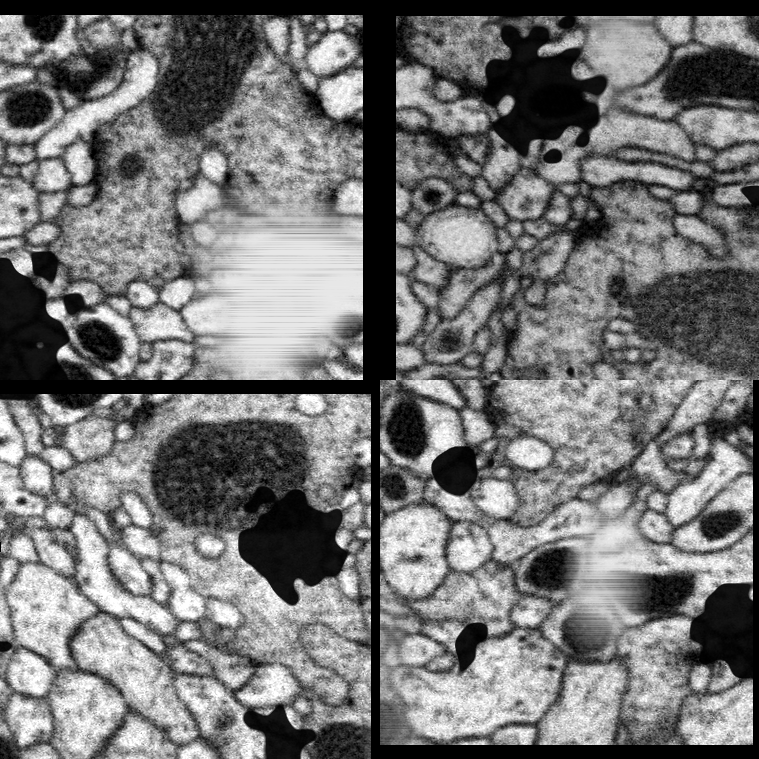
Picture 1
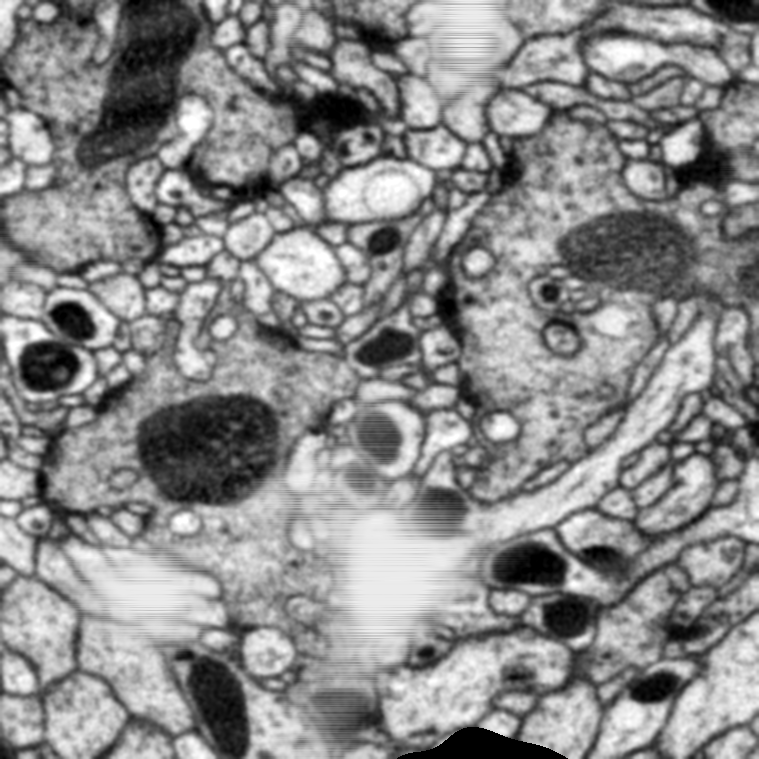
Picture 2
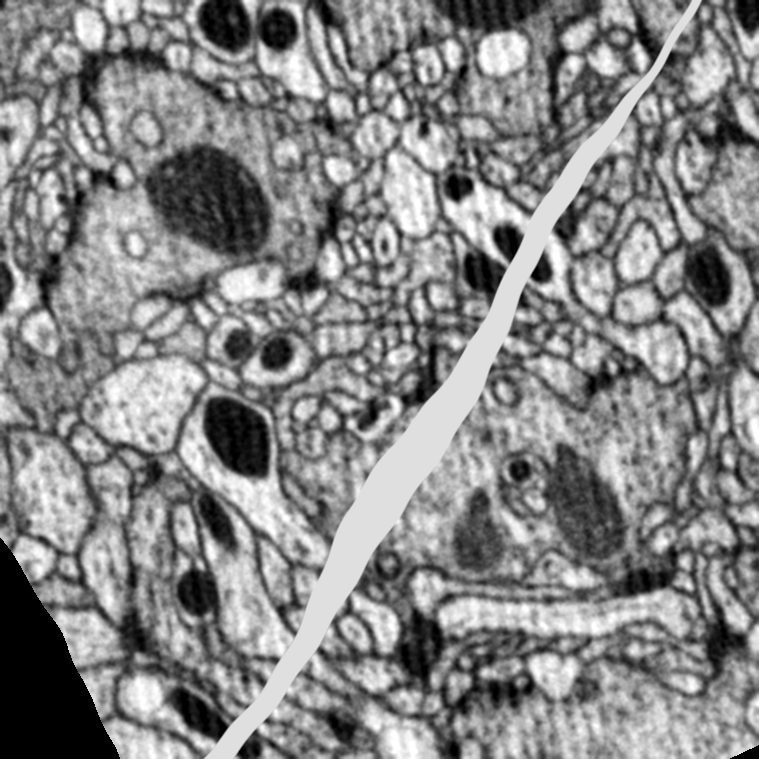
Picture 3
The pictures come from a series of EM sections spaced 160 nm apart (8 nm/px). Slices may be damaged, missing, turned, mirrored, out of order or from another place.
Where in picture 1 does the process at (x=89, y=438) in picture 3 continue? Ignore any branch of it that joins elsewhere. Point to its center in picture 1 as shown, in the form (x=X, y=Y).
(x=415, y=651)

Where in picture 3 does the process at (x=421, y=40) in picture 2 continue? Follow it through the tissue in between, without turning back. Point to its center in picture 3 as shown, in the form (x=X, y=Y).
(x=655, y=208)

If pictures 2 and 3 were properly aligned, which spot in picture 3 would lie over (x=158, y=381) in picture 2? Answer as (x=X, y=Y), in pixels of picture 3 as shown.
(x=254, y=128)

